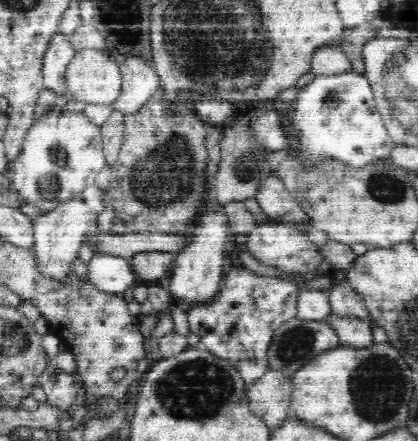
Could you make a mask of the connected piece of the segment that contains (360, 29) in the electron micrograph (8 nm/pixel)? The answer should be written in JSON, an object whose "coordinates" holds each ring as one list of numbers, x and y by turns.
{"coordinates":[[375,16,369,22,357,24,353,28,347,28,343,31,340,47,345,51,347,59,351,62,351,71,364,74,365,65,363,62,363,45,372,38,377,37,376,26,382,26,386,21,381,16]]}

